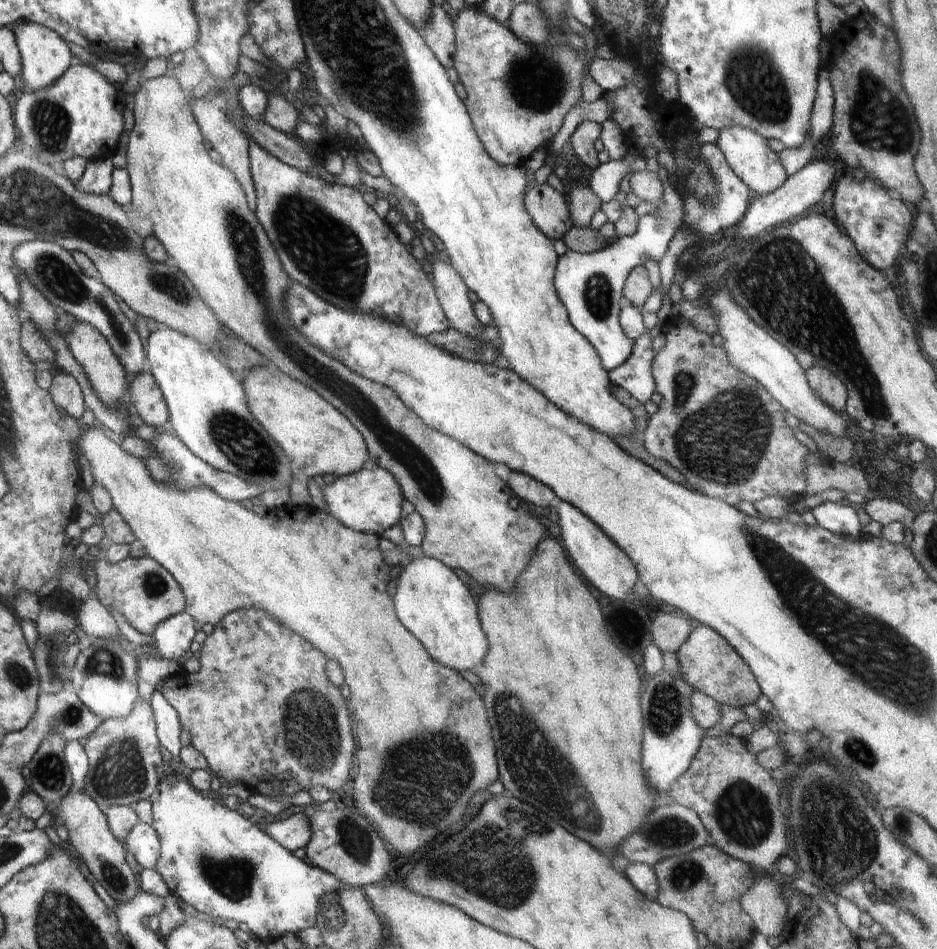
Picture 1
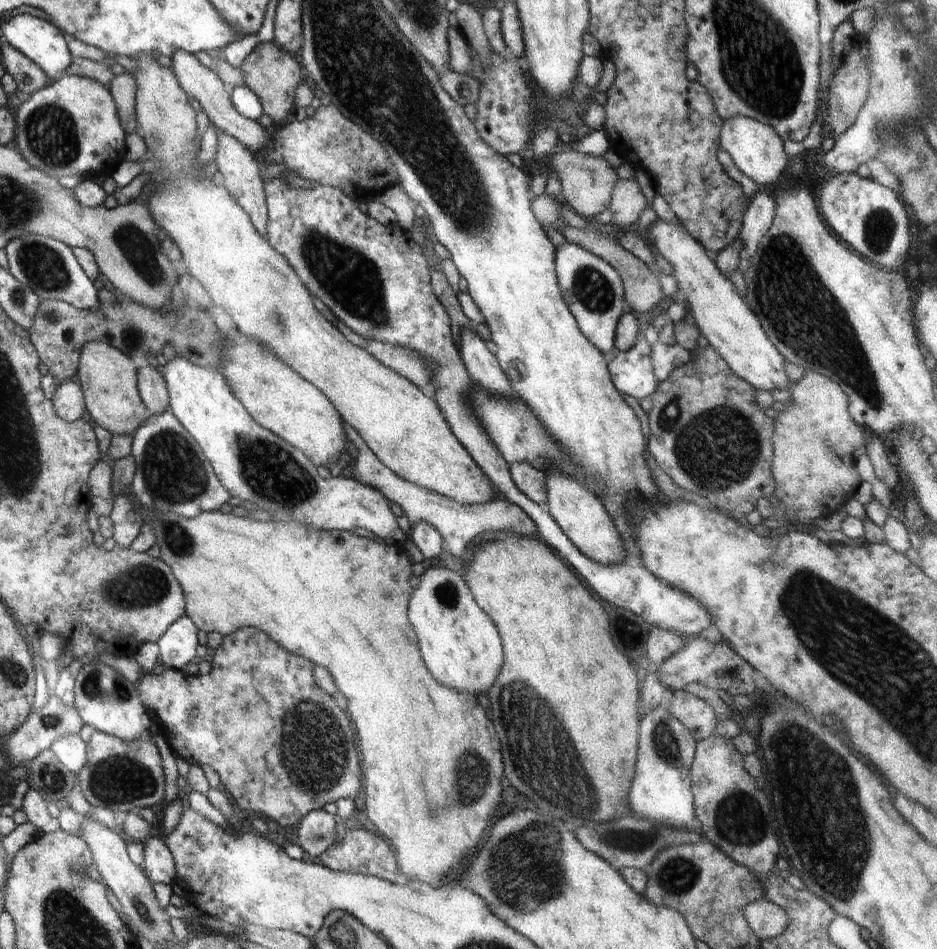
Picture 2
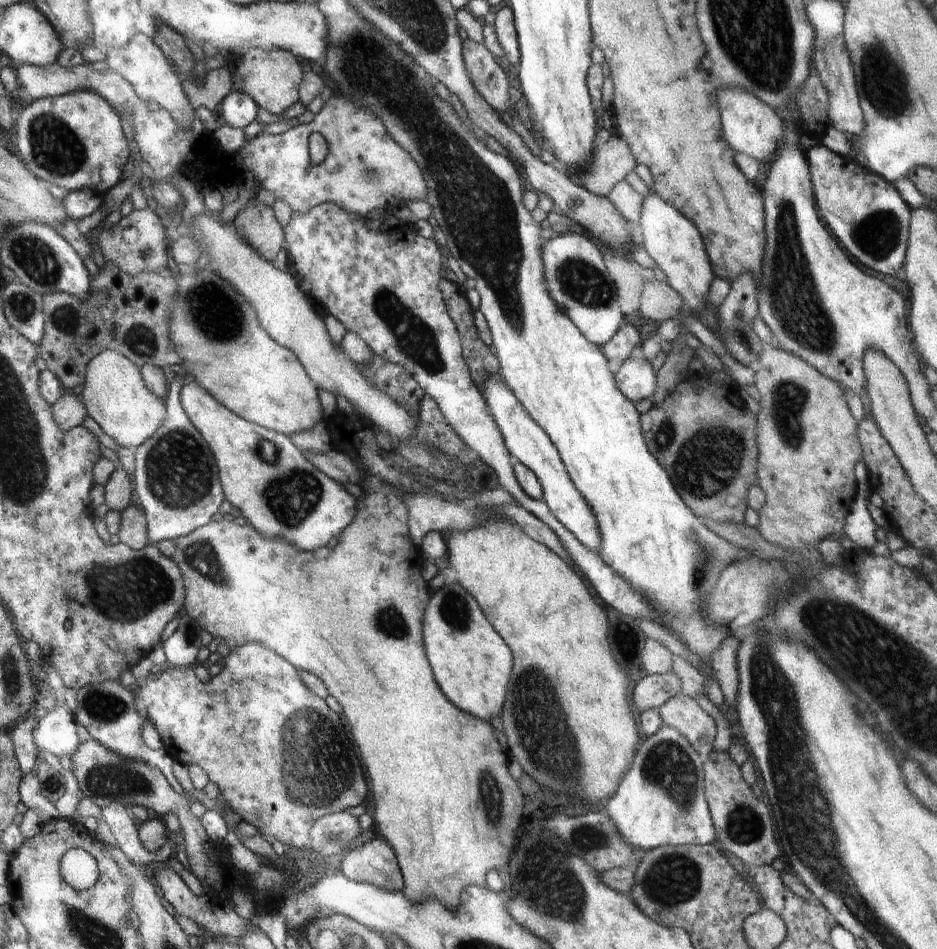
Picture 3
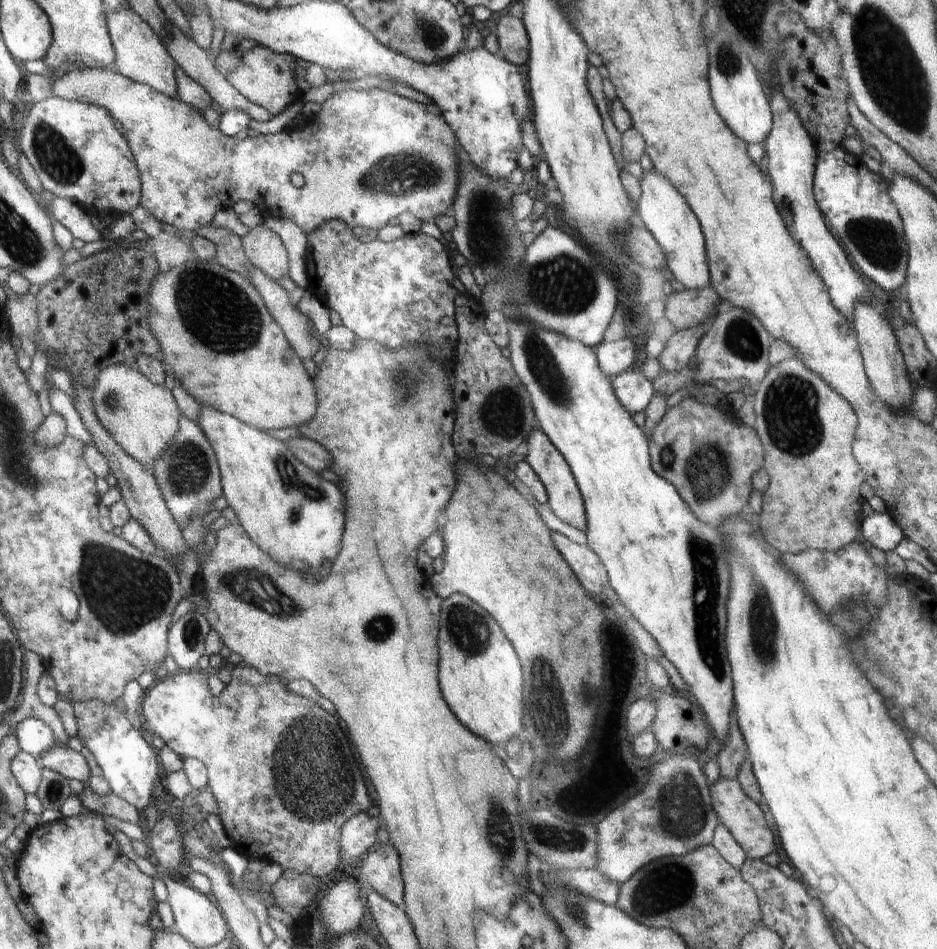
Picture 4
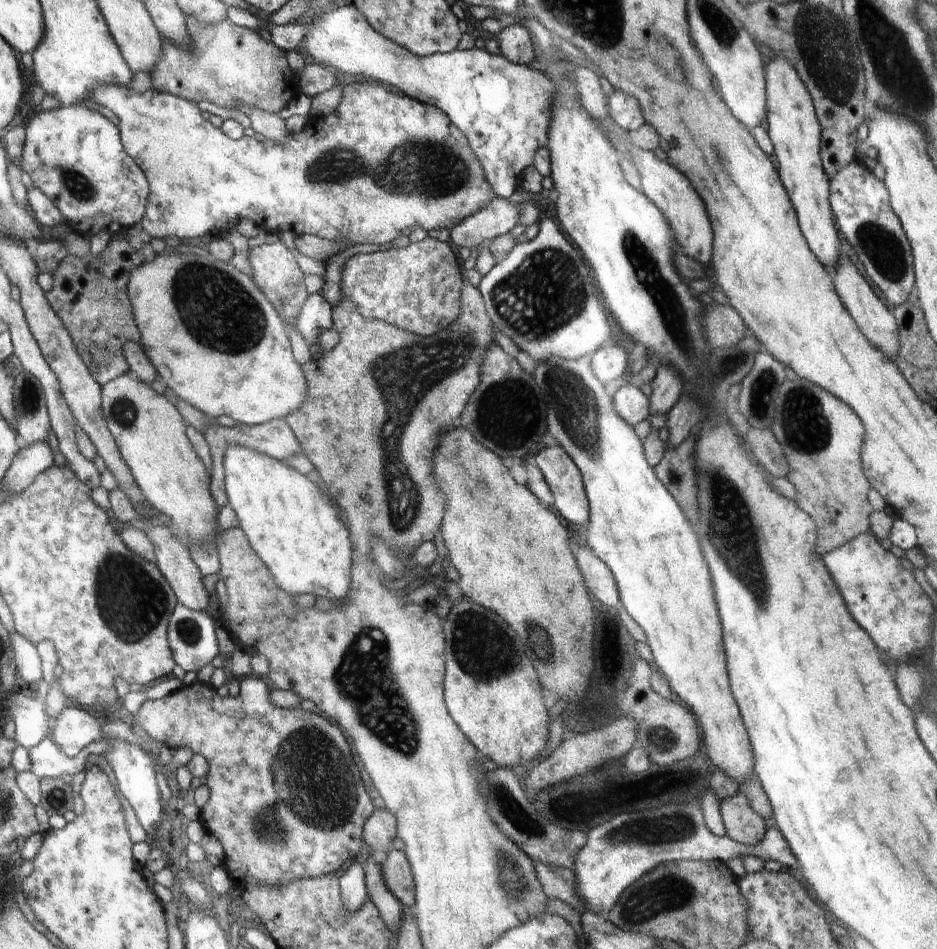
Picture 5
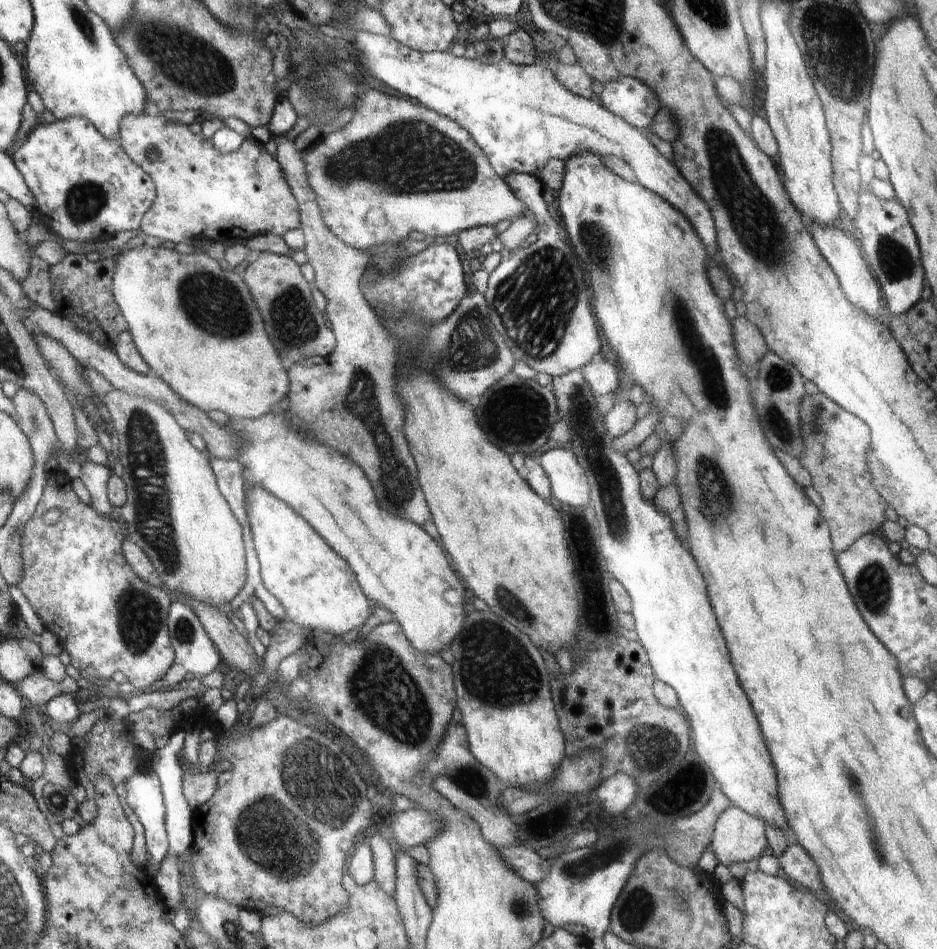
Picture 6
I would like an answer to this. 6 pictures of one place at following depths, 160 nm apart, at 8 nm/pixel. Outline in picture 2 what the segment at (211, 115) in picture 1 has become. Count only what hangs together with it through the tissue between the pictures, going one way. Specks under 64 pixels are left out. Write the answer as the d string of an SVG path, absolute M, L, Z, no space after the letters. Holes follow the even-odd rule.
M220 130L216 131L217 152L215 157L216 168L221 172L224 180L224 186L251 217L252 225L260 236L267 237L266 222L268 222L268 212L266 210L266 194L264 194L264 185L261 178L263 164L258 156L246 149L235 137L228 136Z

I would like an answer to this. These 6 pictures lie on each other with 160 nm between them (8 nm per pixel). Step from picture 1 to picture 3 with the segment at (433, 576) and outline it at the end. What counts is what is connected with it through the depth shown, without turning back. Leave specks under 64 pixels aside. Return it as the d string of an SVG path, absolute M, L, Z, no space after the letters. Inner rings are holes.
M458 582L431 594L424 618L424 642L436 682L456 708L486 722L502 714L512 652L490 626L476 600Z

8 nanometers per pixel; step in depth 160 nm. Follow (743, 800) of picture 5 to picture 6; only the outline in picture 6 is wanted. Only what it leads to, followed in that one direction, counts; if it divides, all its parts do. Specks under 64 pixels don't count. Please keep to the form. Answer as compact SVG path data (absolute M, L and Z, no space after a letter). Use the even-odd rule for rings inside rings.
M731 804L720 813L712 833L711 846L716 860L724 866L742 864L742 862L747 862L749 866L754 865L763 854L768 852L765 827L761 820Z

